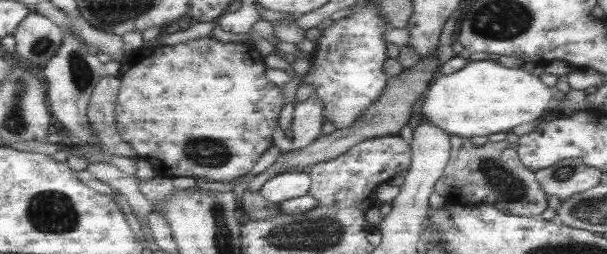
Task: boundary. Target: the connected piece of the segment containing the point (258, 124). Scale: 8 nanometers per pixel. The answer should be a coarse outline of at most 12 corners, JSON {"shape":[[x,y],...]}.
{"shape":[[251,43],[132,51],[122,138],[157,177],[229,183],[287,103]]}

